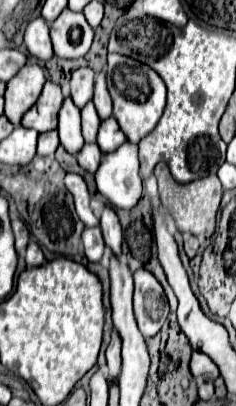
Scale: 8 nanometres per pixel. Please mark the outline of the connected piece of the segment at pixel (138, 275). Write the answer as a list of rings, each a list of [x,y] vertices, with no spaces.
[[[134,272],[134,314],[144,338],[154,336],[168,318],[168,300],[152,272]]]

